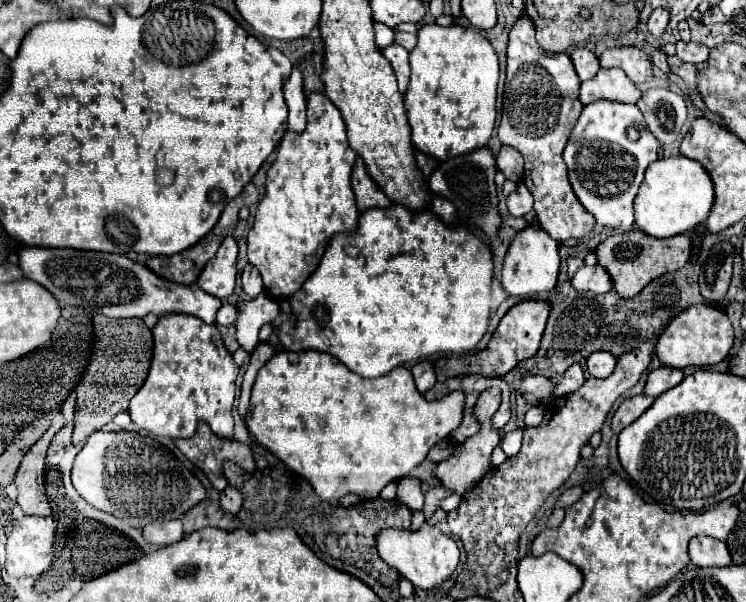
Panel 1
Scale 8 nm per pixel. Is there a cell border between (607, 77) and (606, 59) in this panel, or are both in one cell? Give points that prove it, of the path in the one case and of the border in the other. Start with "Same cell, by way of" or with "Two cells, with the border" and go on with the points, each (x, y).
Two cells, with the border (601, 68), (621, 68), (626, 73), (626, 76), (628, 76), (628, 78), (635, 85), (640, 87)

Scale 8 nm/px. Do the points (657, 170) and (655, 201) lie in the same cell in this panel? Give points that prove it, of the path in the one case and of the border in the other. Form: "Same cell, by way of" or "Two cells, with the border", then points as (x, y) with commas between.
Same cell, by way of (655, 186)

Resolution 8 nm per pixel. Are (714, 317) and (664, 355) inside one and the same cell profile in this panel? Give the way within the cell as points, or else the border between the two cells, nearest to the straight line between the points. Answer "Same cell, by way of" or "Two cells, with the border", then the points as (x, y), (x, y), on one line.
Same cell, by way of (685, 345)

